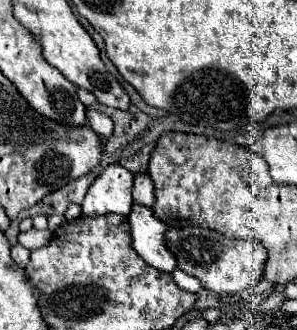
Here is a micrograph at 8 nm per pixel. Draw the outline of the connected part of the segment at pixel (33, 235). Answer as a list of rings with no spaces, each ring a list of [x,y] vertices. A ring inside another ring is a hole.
[[[30,229],[30,231],[26,231],[26,233],[20,233],[18,235],[18,241],[26,247],[26,249],[38,249],[38,247],[44,247],[48,241],[50,241],[50,237],[52,237],[52,233],[48,231],[48,229],[44,229],[44,231],[38,231],[38,229]]]

